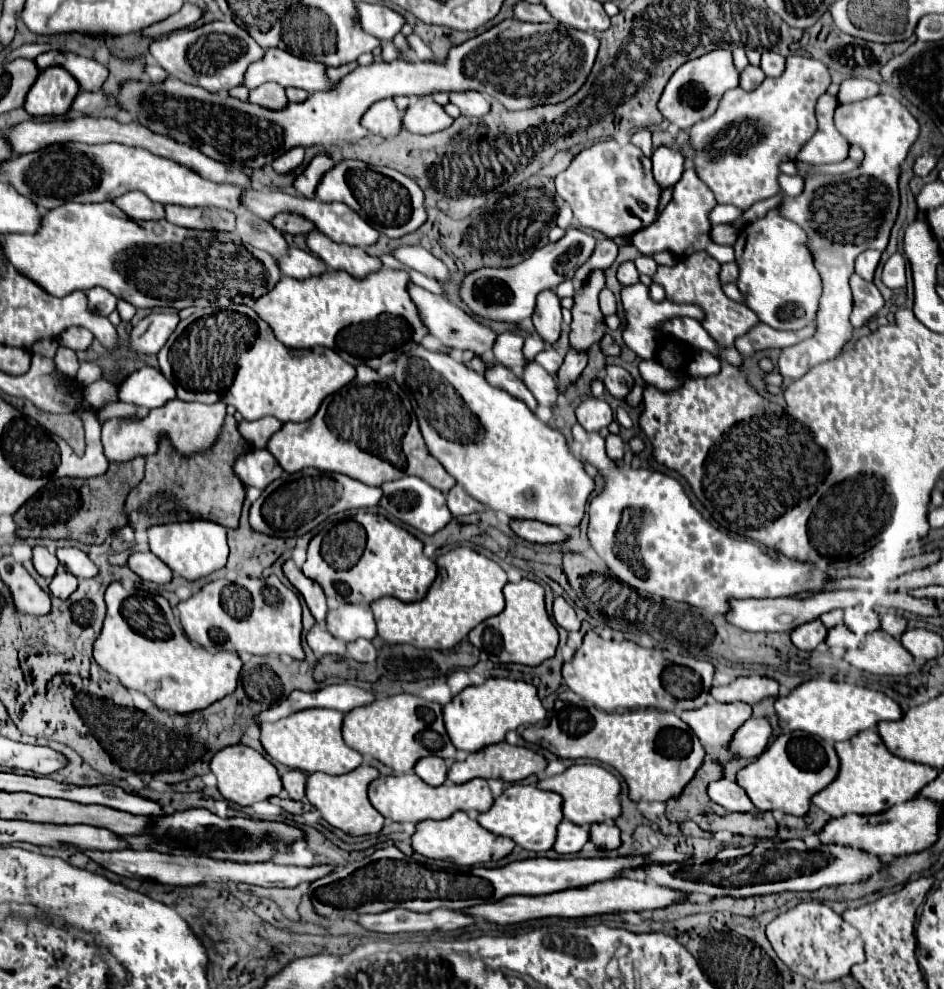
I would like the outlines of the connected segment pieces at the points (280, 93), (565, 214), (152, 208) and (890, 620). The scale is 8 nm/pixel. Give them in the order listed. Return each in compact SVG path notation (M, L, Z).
M265 83L257 89L253 89L249 95L249 101L255 105L261 105L261 107L269 107L273 111L285 109L285 103L289 103L285 89L277 83Z
M567 205L559 209L556 224L561 229L569 229L573 225L573 213L571 213L571 209Z
M125 193L117 199L113 199L113 203L117 203L117 207L121 207L121 211L125 211L131 219L163 219L163 205L151 201L145 193Z
M887 613L881 617L881 629L899 639L899 635L903 635L907 629L907 621L897 613Z

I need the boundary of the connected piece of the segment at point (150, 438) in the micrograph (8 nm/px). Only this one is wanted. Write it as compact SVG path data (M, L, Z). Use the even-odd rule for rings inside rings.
M171 399L169 403L155 407L149 411L149 415L135 423L129 421L126 426L122 426L122 418L113 418L107 421L101 429L101 443L105 449L105 455L109 461L129 461L137 455L151 455L157 451L157 441L165 433L171 443L181 451L183 455L191 455L195 451L201 451L209 447L215 441L215 435L223 423L225 417L225 403L217 401L213 405L203 405L203 403L187 403L179 399Z

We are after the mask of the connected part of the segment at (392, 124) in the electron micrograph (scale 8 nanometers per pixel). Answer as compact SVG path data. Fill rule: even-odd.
M383 99L379 103L373 103L367 109L367 113L361 119L361 125L367 131L371 131L373 135L389 139L389 137L399 135L399 131L403 129L401 127L401 115L403 113L397 109L393 99Z

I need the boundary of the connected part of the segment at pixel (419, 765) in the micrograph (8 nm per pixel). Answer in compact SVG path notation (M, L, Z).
M423 757L415 763L413 771L429 785L437 787L447 779L447 765L441 757Z

